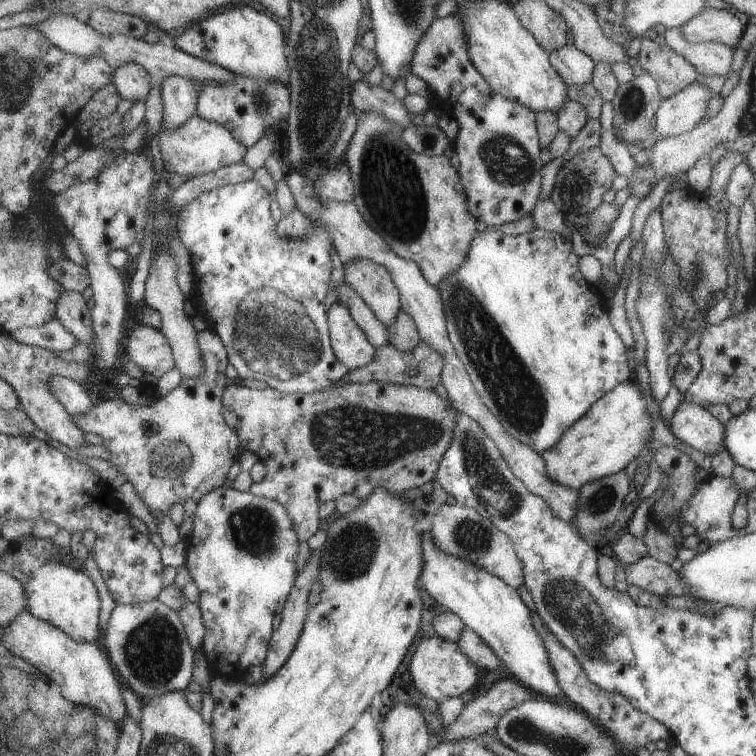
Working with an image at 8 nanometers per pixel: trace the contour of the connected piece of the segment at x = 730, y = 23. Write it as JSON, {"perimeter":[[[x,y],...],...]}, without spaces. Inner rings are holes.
{"perimeter":[[[704,7],[699,14],[691,20],[678,27],[681,38],[689,44],[700,42],[714,42],[723,44],[729,48],[736,48],[741,34],[743,34],[743,24],[735,16],[735,12],[725,12],[725,9],[713,10]]]}

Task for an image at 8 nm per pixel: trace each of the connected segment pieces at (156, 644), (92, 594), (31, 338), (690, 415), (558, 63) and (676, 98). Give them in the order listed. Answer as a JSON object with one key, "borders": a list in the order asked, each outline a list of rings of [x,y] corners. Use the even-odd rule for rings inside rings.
{"borders":[[[[156,598],[141,604],[118,604],[111,610],[100,644],[115,674],[141,701],[181,690],[189,684],[193,668],[192,646],[176,611]]],[[[46,562],[33,569],[33,574],[23,585],[25,598],[28,599],[26,610],[33,618],[48,622],[51,626],[63,630],[69,638],[77,642],[91,642],[99,636],[97,614],[99,614],[99,596],[93,582],[82,572],[67,568],[60,562]]],[[[57,319],[36,327],[21,326],[9,332],[9,336],[19,344],[35,345],[50,351],[71,350],[78,343],[77,338]]],[[[685,400],[673,410],[670,432],[684,445],[701,452],[703,456],[713,456],[723,445],[723,425],[697,404]]],[[[571,45],[560,46],[548,53],[549,62],[559,78],[567,86],[579,86],[590,82],[594,62],[577,47]]],[[[693,81],[678,93],[662,99],[655,110],[655,139],[689,132],[704,117],[707,100],[713,92],[705,84]]]]}

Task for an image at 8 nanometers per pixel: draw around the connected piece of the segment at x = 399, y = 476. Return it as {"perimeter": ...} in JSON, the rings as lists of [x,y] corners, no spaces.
{"perimeter":[[[244,378],[241,381],[242,385],[235,384],[235,380],[225,385],[220,401],[221,416],[237,435],[241,450],[250,451],[265,465],[264,479],[251,483],[248,491],[259,498],[279,502],[292,519],[297,538],[301,541],[318,530],[319,502],[335,500],[341,494],[349,494],[362,501],[376,486],[396,495],[413,486],[421,486],[434,478],[437,466],[448,450],[449,442],[452,442],[457,411],[449,399],[443,400],[429,389],[369,381],[337,384],[315,396],[312,393],[285,394],[259,380]]]}

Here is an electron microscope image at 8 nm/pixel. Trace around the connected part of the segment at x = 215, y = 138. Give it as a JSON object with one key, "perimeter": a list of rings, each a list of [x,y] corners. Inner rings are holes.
{"perimeter":[[[197,115],[187,118],[179,128],[173,130],[160,128],[156,135],[163,170],[173,174],[183,174],[189,178],[215,172],[223,166],[237,164],[243,160],[247,152],[245,146],[237,142],[226,127],[213,121],[203,120]]]}

